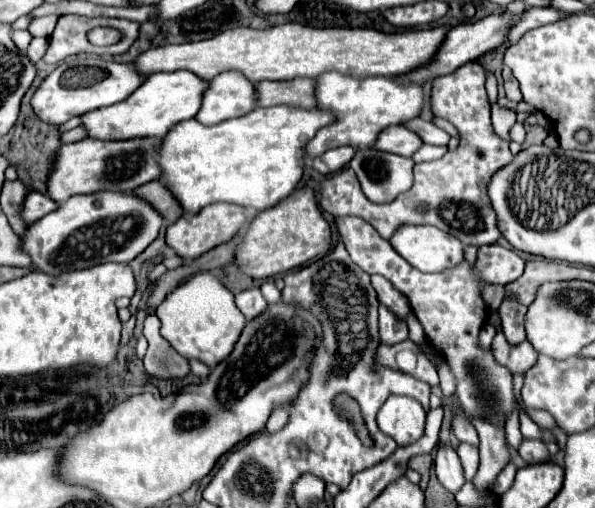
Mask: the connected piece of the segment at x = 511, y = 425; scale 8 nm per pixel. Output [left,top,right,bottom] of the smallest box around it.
[506,411,524,449]

